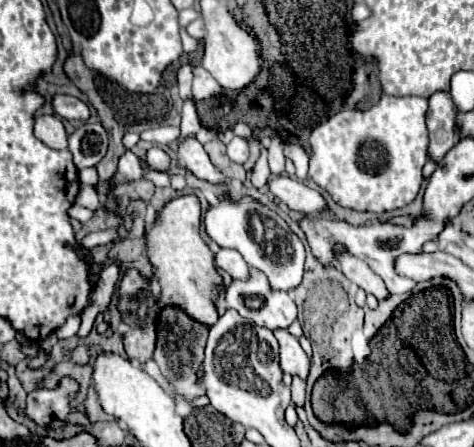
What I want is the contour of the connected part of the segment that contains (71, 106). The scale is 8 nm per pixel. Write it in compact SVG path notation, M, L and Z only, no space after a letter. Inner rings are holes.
M55 95L51 99L51 107L63 119L79 119L79 121L89 119L87 105L81 99L71 97L71 95Z

